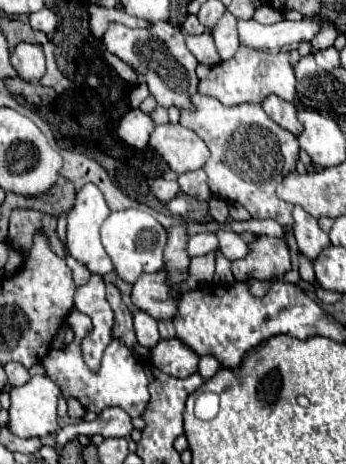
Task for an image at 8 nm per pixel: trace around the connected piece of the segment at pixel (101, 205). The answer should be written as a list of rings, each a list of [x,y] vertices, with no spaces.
[[[86,183],[82,189],[76,191],[76,201],[74,201],[74,207],[70,209],[70,215],[68,215],[66,245],[68,245],[70,255],[78,263],[82,263],[84,267],[88,267],[90,273],[96,273],[96,275],[106,275],[106,273],[110,273],[114,269],[112,261],[106,255],[104,245],[100,241],[100,225],[102,225],[102,221],[108,215],[110,215],[110,209],[106,205],[106,199],[104,199],[102,191],[94,183]]]

